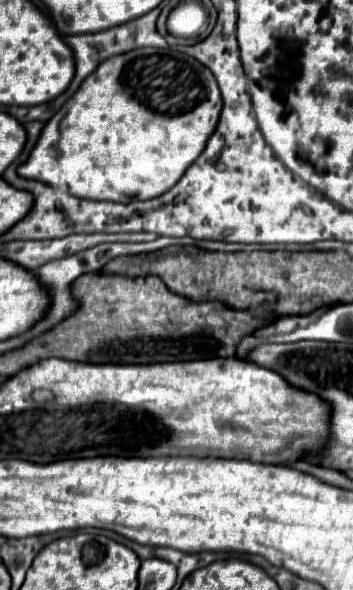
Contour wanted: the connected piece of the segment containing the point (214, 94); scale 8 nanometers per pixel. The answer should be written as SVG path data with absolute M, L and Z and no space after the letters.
M137 48L131 50L127 54L119 54L115 58L109 58L107 62L101 62L97 66L97 70L85 78L83 86L75 92L75 96L45 124L41 138L37 142L37 146L31 152L31 158L17 168L17 172L23 178L33 178L33 180L41 180L45 184L51 184L55 188L65 188L71 194L75 194L77 198L87 198L87 200L111 200L111 202L135 202L135 200L151 200L155 196L161 196L163 192L167 192L169 188L173 188L179 178L185 174L185 170L201 156L201 152L207 146L209 136L215 132L217 122L219 122L219 114L223 108L223 100L221 100L221 92L219 86L215 82L215 76L211 74L211 70L207 66L203 66L199 60L175 50L163 50L163 48Z

